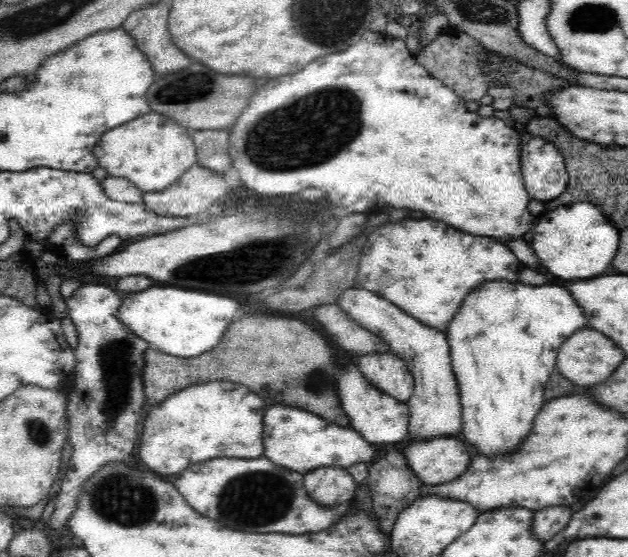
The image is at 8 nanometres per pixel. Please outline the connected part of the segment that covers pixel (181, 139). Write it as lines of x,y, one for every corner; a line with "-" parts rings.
146,113
102,135
94,147
94,157
98,167
104,167
110,177
128,179
146,195
166,191
184,173
188,173
198,163
198,149
184,127
164,115

